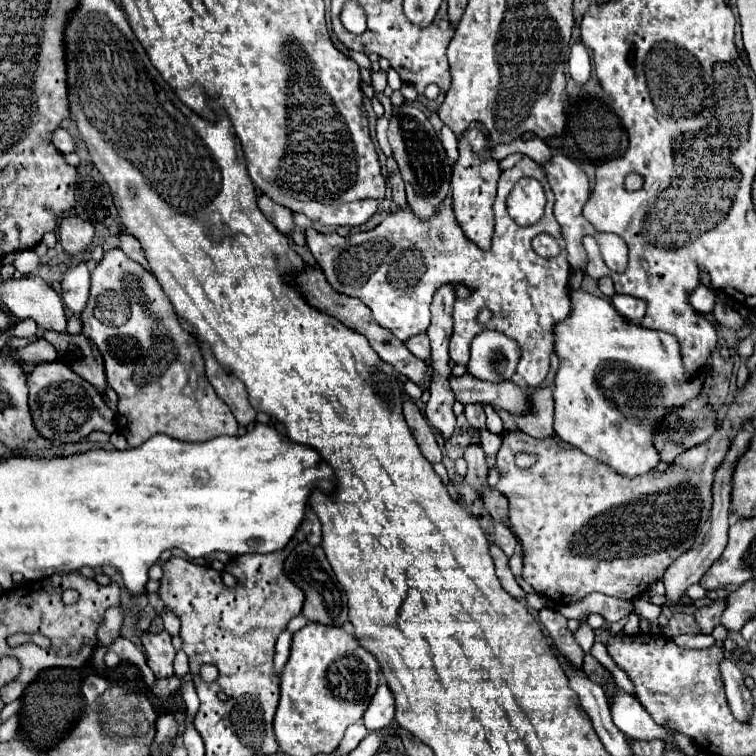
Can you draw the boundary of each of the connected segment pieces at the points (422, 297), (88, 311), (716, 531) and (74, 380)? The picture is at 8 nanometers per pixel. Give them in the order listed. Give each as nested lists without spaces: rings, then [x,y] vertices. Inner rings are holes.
[[[524,157],[520,163],[516,163],[512,169],[502,171],[500,181],[498,181],[498,195],[496,195],[496,203],[493,205],[494,213],[496,213],[496,231],[492,237],[492,247],[488,251],[482,251],[480,247],[476,247],[472,241],[466,239],[466,235],[462,233],[462,227],[458,225],[456,217],[454,217],[454,209],[452,209],[452,197],[448,195],[438,211],[434,213],[434,217],[430,219],[420,219],[414,215],[414,211],[406,205],[402,209],[394,209],[390,211],[384,221],[372,229],[372,231],[364,231],[364,233],[352,233],[346,239],[330,233],[318,233],[316,229],[306,229],[306,241],[308,247],[314,255],[314,259],[318,259],[318,265],[322,267],[328,283],[338,291],[344,293],[348,297],[356,297],[360,301],[366,303],[366,307],[372,311],[372,317],[376,317],[376,323],[380,323],[382,327],[390,329],[400,341],[406,341],[412,335],[424,333],[430,325],[431,313],[430,303],[432,303],[432,295],[436,293],[436,289],[442,283],[462,283],[466,285],[472,293],[468,299],[460,299],[456,303],[456,313],[454,313],[454,333],[450,339],[450,357],[456,365],[466,365],[470,359],[470,341],[474,339],[474,335],[482,333],[486,327],[494,329],[494,331],[502,331],[506,337],[514,339],[520,347],[520,363],[516,367],[516,373],[530,385],[530,387],[538,387],[548,369],[550,369],[550,355],[552,355],[552,325],[556,325],[558,321],[564,321],[570,315],[570,291],[568,291],[568,279],[570,279],[570,265],[568,259],[564,255],[564,251],[554,257],[554,259],[544,259],[540,255],[536,255],[536,251],[532,249],[532,239],[538,233],[552,233],[560,247],[564,247],[562,243],[562,233],[560,233],[560,225],[554,219],[552,213],[554,207],[554,193],[548,185],[546,173],[544,169],[532,161],[530,157]],[[520,177],[534,177],[542,183],[548,203],[546,203],[546,213],[544,217],[528,227],[518,225],[516,221],[512,221],[512,217],[506,211],[506,197],[512,191],[512,185],[520,179]],[[480,309],[490,309],[492,311],[492,321],[488,325],[478,325],[476,323],[476,313]]]
[[[122,249],[106,251],[98,267],[92,271],[92,291],[80,319],[82,319],[82,335],[92,339],[96,347],[100,349],[104,357],[104,365],[106,365],[108,385],[120,397],[118,431],[128,439],[130,447],[142,445],[156,433],[166,433],[178,441],[208,441],[220,435],[236,435],[238,423],[230,407],[216,395],[214,387],[208,383],[200,345],[194,341],[194,337],[186,329],[182,329],[170,299],[166,297],[166,293],[162,291],[154,275],[146,271],[140,263],[126,257]],[[114,295],[122,295],[126,299],[126,305],[124,303],[122,305],[116,303],[116,307],[110,305],[110,309],[106,307],[104,315],[98,317],[94,313],[98,299],[100,297],[110,299]]]
[[[742,427],[736,437],[732,439],[730,443],[730,449],[726,453],[726,459],[718,465],[718,469],[714,471],[714,485],[712,485],[712,511],[710,511],[710,529],[708,529],[708,535],[704,537],[704,541],[696,547],[692,547],[690,551],[686,551],[684,555],[680,555],[664,573],[662,581],[666,585],[666,605],[676,605],[680,595],[686,593],[686,589],[694,583],[698,583],[702,579],[702,575],[708,571],[708,567],[712,567],[712,563],[722,555],[722,551],[726,549],[726,543],[728,543],[728,513],[730,513],[730,491],[732,491],[732,475],[734,475],[734,467],[736,467],[736,461],[744,455],[744,451],[748,449],[750,445],[750,439],[752,439],[752,431]]]
[[[60,361],[40,363],[28,375],[28,405],[36,431],[56,445],[80,443],[92,431],[116,431],[116,413],[106,407],[96,387],[80,379],[70,367]]]

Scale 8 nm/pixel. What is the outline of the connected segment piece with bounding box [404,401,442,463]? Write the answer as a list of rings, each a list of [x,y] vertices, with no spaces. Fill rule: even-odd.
[[[404,401],[404,417],[406,417],[406,423],[408,423],[408,427],[412,429],[416,441],[418,441],[418,447],[420,447],[422,455],[424,455],[430,463],[442,461],[442,451],[440,451],[440,445],[438,445],[438,441],[436,441],[434,429],[430,427],[430,423],[428,423],[426,417],[420,413],[420,409],[416,407],[414,401]]]

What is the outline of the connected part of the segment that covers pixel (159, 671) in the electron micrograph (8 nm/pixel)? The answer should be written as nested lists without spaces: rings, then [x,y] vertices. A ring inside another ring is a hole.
[[[166,631],[152,635],[146,633],[142,637],[144,649],[146,649],[146,661],[148,667],[154,671],[156,677],[172,677],[172,661],[174,661],[174,647],[170,641],[170,635]]]

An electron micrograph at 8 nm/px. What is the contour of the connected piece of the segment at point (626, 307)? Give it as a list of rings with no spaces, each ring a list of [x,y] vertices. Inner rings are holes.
[[[614,295],[612,297],[612,305],[616,307],[616,311],[630,323],[640,323],[640,319],[646,313],[646,305],[644,301],[636,299],[636,297],[628,297],[628,295]]]

